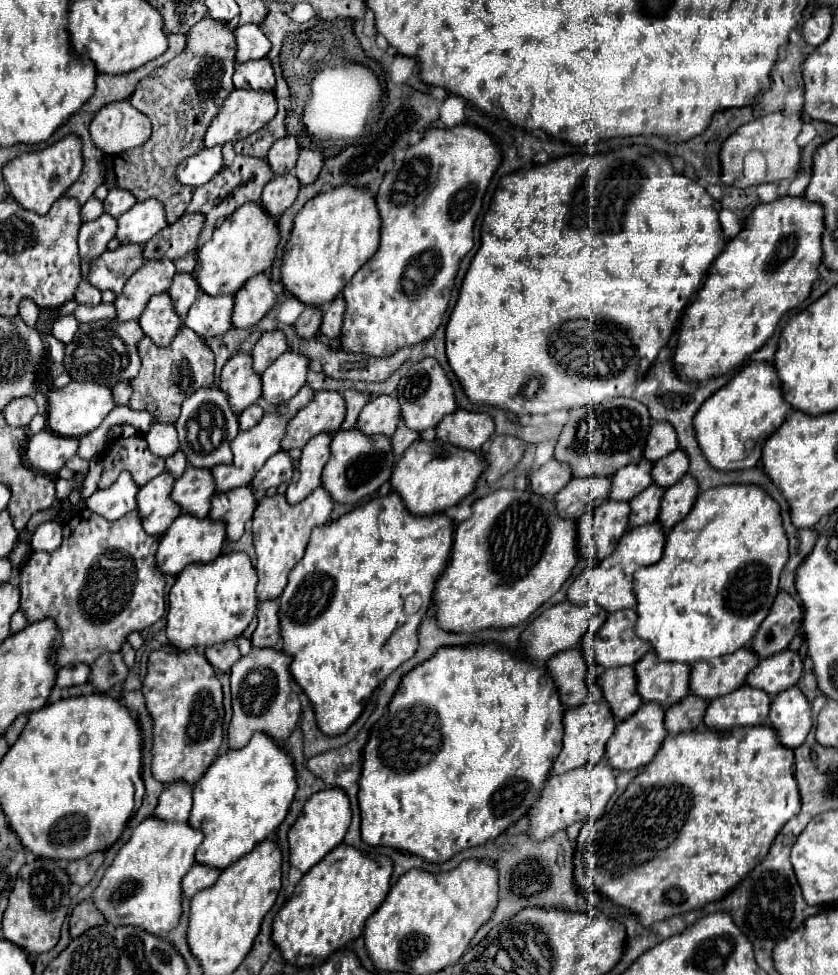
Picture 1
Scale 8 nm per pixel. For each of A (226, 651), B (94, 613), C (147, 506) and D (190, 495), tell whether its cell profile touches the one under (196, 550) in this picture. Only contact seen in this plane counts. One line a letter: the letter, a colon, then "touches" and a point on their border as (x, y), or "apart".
A: apart
B: touches (156, 558)
C: touches (170, 524)
D: touches (194, 515)

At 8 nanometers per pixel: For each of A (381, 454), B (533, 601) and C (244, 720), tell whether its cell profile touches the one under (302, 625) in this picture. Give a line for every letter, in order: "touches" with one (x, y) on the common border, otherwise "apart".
A: touches (365, 499)
B: touches (445, 565)
C: touches (290, 666)

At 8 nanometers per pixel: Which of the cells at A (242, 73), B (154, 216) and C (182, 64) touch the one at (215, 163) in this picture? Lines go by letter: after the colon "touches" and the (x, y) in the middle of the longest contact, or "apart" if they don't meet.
A: apart
B: apart
C: touches (180, 164)

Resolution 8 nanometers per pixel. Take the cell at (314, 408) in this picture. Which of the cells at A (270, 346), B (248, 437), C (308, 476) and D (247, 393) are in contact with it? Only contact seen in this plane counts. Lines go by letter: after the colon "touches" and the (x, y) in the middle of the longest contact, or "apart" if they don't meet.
A: apart
B: touches (284, 434)
C: touches (314, 436)
D: apart

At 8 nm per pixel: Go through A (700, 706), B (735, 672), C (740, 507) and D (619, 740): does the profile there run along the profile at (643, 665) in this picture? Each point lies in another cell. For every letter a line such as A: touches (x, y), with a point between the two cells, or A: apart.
A: touches (679, 701)
B: touches (688, 678)
C: touches (667, 661)
D: touches (656, 703)

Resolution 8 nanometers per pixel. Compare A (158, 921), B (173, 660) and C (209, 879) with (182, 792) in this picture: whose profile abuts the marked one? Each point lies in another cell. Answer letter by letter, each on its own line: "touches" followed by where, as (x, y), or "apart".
A: touches (169, 819)
B: touches (180, 779)
C: apart

